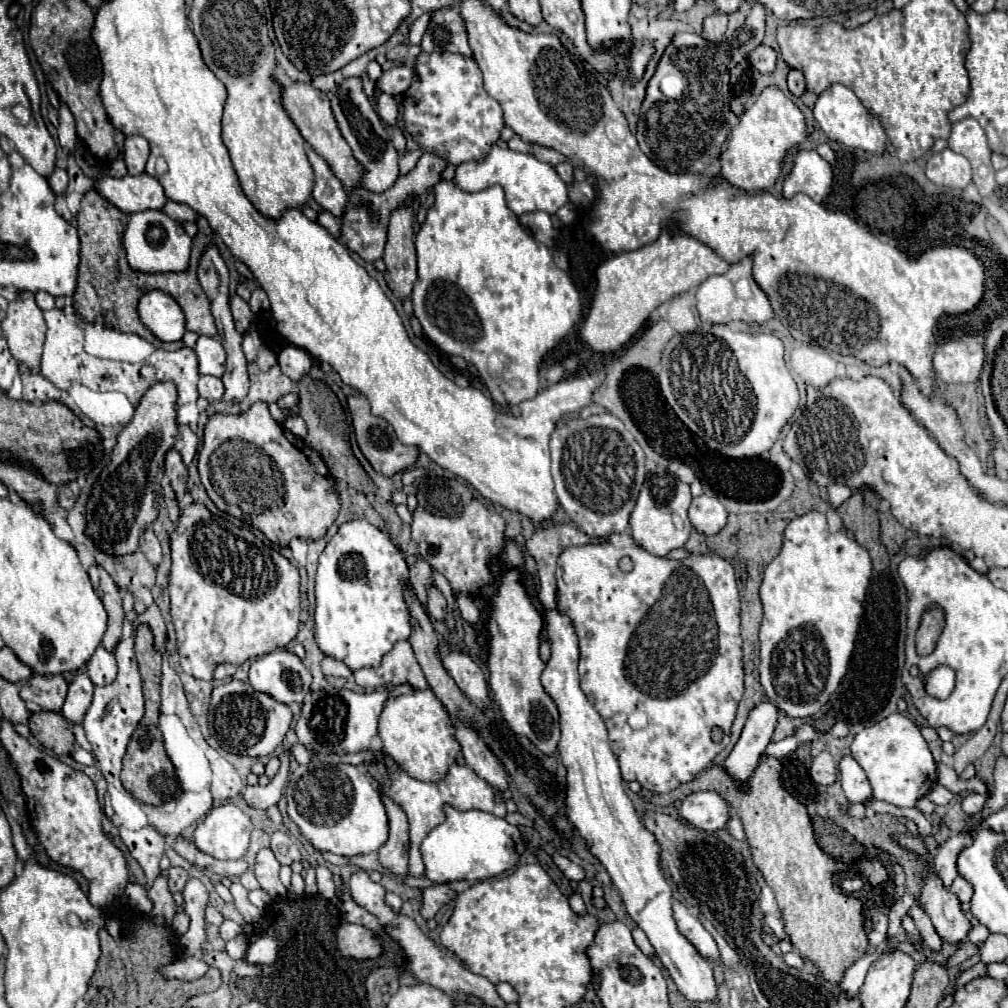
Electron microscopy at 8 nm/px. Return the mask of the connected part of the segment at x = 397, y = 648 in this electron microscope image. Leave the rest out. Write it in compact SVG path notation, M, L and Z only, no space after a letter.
M401 640L387 652L381 660L379 668L361 668L353 672L355 682L361 688L395 688L401 684L409 684L413 690L425 690L429 686L425 675L421 674L421 667L411 645L407 640Z

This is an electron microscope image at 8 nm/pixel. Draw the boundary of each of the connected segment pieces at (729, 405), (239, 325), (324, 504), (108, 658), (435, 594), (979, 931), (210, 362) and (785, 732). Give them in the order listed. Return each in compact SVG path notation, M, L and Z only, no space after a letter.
M707 324L691 334L677 334L673 336L665 348L663 348L663 356L661 356L661 372L659 372L659 386L661 386L661 392L665 394L665 400L669 402L669 406L673 406L675 414L681 418L681 422L689 428L693 428L693 432L711 448L711 450L717 450L719 454L723 456L731 456L731 458L751 458L751 456L759 456L763 452L767 452L773 442L777 440L781 428L787 424L787 420L793 416L797 404L799 404L799 392L797 392L797 384L791 376L791 372L787 370L785 366L785 360L783 360L783 342L773 336L773 334L749 334L749 332L733 332L729 330L727 326L713 326L713 324Z
M231 294L231 300L229 300L229 306L231 306L231 314L233 314L233 320L235 320L235 328L239 332L245 332L249 328L249 322L253 318L253 312L249 308L249 304L237 296L237 294Z
M255 402L247 412L241 412L239 416L235 416L235 414L213 414L213 416L209 416L209 420L207 420L207 424L205 424L203 448L201 448L201 452L199 452L199 476L201 476L201 482L203 482L209 498L215 502L215 506L217 506L219 510L223 510L223 512L227 512L227 514L233 514L235 518L239 518L239 520L243 520L243 522L253 524L253 526L259 528L273 544L279 544L279 546L287 546L293 536L311 538L311 540L317 540L317 538L325 536L327 528L335 522L337 512L339 512L339 496L333 492L335 480L329 476L329 470L327 470L325 462L321 460L321 456L319 456L315 450L307 448L307 446L305 446L305 452L299 450L299 448L295 446L295 436L293 436L289 430L285 430L283 426L279 426L279 424L271 418L269 408L267 408L265 402Z
M99 646L93 654L93 658L87 662L87 674L95 686L107 686L117 676L117 662L111 652L107 652L103 646Z
M437 586L427 588L427 610L431 616L443 620L447 616L447 600Z
M973 924L971 932L969 932L969 942L973 942L977 948L981 948L987 936L989 936L989 930L985 930L985 926L981 926L981 924Z
M199 336L195 344L195 354L199 358L199 374L211 374L221 378L225 372L225 350L219 342L219 338Z
M779 712L779 720L777 720L777 728L775 728L773 740L783 740L783 738L791 736L793 728L797 728L803 722L807 722L807 720L791 720L791 718L785 718L785 714Z

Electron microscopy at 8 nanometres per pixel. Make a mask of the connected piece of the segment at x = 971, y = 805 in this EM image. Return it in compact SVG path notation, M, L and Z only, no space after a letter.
M967 794L965 798L963 798L963 812L965 814L969 814L969 816L975 816L975 814L979 814L981 810L983 810L983 806L985 806L985 802L987 802L987 796L981 796L981 794Z

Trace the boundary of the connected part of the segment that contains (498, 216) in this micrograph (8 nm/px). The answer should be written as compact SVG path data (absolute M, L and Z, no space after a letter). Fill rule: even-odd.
M439 180L433 188L435 192L435 202L433 206L429 208L427 212L427 218L425 222L419 226L419 232L415 236L415 248L417 248L417 282L415 282L415 288L413 288L413 294L411 294L411 300L413 300L413 308L415 308L415 316L417 320L421 322L423 326L423 332L427 334L427 338L437 344L443 352L447 354L457 354L457 356L463 356L469 364L473 364L477 370L479 370L479 376L483 378L487 390L489 390L489 396L495 404L497 410L503 410L511 416L519 416L521 414L521 402L525 400L531 400L535 398L537 394L537 388L539 388L539 364L543 360L543 356L561 340L565 338L575 322L581 318L581 298L579 298L579 292L573 284L573 280L569 278L569 274L561 268L555 266L553 262L553 256L551 256L551 250L537 242L533 236L529 236L517 216L507 208L505 204L505 198L503 198L503 190L501 186L491 186L491 188L485 188L481 192L475 192L475 194L469 194L469 192L463 192L463 190L457 190L457 186L453 186L453 182L447 182L447 180Z

